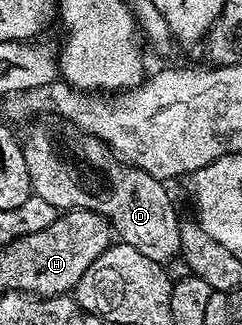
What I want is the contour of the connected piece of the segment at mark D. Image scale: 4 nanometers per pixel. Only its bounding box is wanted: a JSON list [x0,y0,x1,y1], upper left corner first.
[23,130,182,264]

